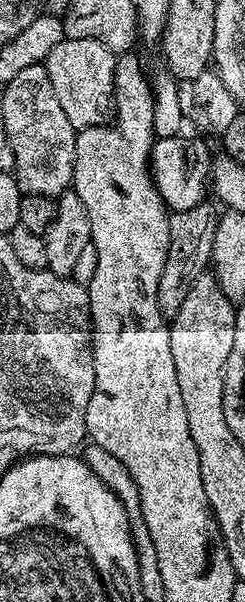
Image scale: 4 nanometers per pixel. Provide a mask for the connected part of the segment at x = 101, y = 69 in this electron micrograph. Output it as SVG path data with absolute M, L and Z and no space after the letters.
M64 38L49 50L47 73L53 82L53 94L61 102L61 110L76 130L98 128L108 123L115 103L115 62L117 56L110 48L96 40Z

